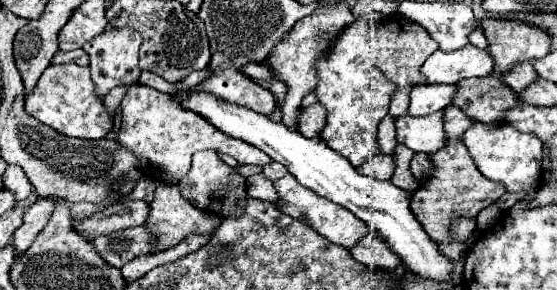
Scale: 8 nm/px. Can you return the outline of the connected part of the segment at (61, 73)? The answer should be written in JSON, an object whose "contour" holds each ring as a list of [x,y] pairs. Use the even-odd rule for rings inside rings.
{"contour":[[[78,64],[48,66],[36,82],[34,90],[26,94],[24,110],[56,132],[72,138],[100,140],[114,128],[114,116],[106,110],[102,98],[96,94],[96,86],[90,78],[90,68],[82,68]]]}

